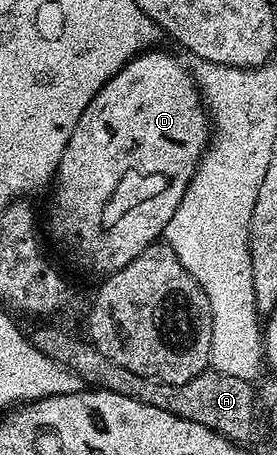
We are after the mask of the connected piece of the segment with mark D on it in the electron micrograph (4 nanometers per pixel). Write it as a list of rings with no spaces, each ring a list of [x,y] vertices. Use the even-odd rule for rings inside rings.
[[[149,49],[137,55],[119,73],[110,77],[110,81],[102,85],[102,89],[98,89],[90,105],[86,105],[82,117],[78,117],[78,125],[74,125],[74,133],[70,133],[70,141],[66,141],[66,153],[62,153],[62,161],[54,176],[56,192],[52,195],[52,235],[86,270],[93,271],[94,274],[100,275],[99,277],[118,273],[118,269],[130,265],[130,261],[134,261],[134,257],[138,257],[142,249],[146,249],[163,236],[170,217],[174,217],[174,209],[178,209],[178,201],[182,201],[194,177],[200,158],[208,150],[210,120],[204,100],[200,98],[200,88],[196,85],[193,72],[189,68],[187,71],[170,52],[156,50]]]

